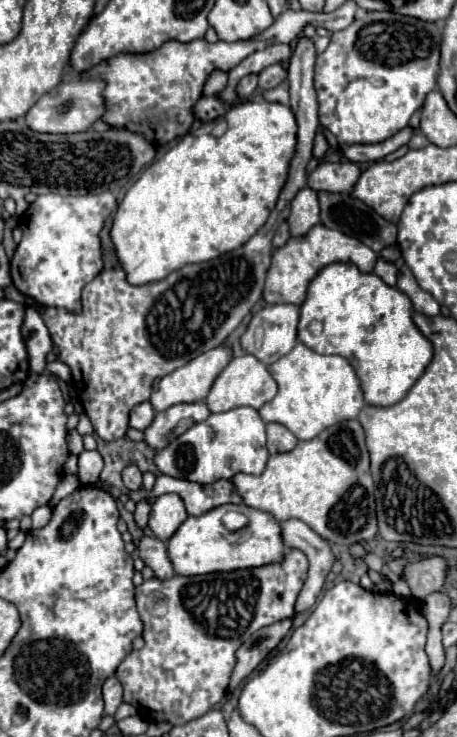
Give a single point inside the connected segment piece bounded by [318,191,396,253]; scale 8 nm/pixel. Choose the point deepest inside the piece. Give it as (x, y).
(341, 211)

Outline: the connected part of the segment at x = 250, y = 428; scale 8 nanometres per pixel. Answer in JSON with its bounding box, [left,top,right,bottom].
[154,407,266,483]

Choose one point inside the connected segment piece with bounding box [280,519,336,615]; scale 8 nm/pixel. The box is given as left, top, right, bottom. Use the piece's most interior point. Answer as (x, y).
(295, 534)

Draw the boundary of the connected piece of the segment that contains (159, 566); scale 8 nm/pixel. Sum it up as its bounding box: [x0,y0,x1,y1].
[138,535,174,579]

